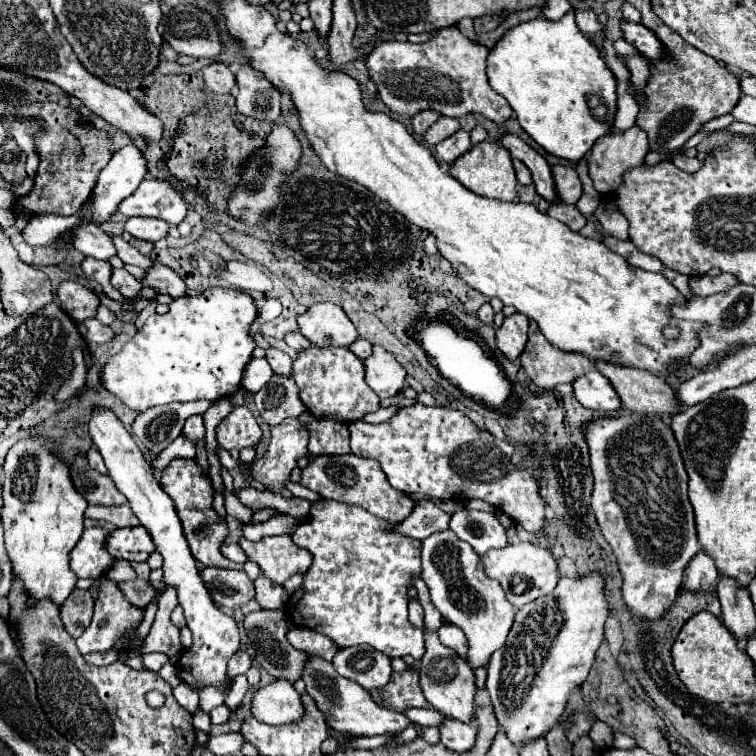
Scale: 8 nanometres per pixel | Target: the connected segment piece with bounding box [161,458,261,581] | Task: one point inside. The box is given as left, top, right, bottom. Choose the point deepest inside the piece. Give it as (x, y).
(183, 479)

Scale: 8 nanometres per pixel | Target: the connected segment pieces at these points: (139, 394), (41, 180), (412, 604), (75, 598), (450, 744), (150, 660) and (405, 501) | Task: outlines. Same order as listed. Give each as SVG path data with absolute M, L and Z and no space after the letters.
M209 288L195 296L181 296L171 302L171 310L165 316L153 314L145 326L133 336L131 342L117 352L103 370L103 384L109 392L119 396L129 408L145 412L157 404L191 402L191 400L219 400L233 394L241 386L243 370L253 358L255 342L247 334L249 324L255 318L253 298L245 292L231 288Z
M53 102L27 104L19 108L19 112L15 112L15 118L17 120L37 118L43 122L41 130L33 134L37 154L39 154L35 186L27 196L17 198L15 208L29 216L35 216L35 214L71 216L75 214L81 208L81 204L91 196L101 168L105 168L111 158L113 136L105 130L97 130L93 124L85 124L79 118L77 110L63 108Z
M417 598L409 600L409 622L417 628L423 628L423 608Z
M73 590L67 600L59 606L61 612L61 622L65 630L77 638L81 632L89 626L91 614L93 614L93 596L87 590Z
M447 718L441 726L441 742L453 752L469 752L477 740L477 726Z
M161 652L145 654L145 656L143 656L143 664L145 664L149 670L153 670L153 672L159 672L159 670L161 670L161 666L163 666L167 660L169 660L169 658L167 658L167 654L161 654Z
M343 454L343 456L315 456L309 466L303 470L301 484L317 494L321 494L327 500L337 500L345 504L355 504L361 506L363 510L379 516L385 522L401 522L405 520L415 502L403 494L401 490L391 488L385 472L377 464L377 460L371 458L359 458L355 454Z

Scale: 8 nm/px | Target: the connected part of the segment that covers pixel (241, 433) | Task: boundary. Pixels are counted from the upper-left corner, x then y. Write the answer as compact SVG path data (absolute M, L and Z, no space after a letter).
M237 406L217 426L217 440L225 450L241 450L257 446L263 432L247 406Z

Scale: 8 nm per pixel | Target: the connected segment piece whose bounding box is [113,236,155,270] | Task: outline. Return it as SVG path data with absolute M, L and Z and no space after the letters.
M113 236L115 244L117 244L117 256L125 262L125 264L133 264L133 266L139 266L139 268L153 268L153 260L149 256L143 256L137 248L133 248L129 242L125 242L121 236Z

